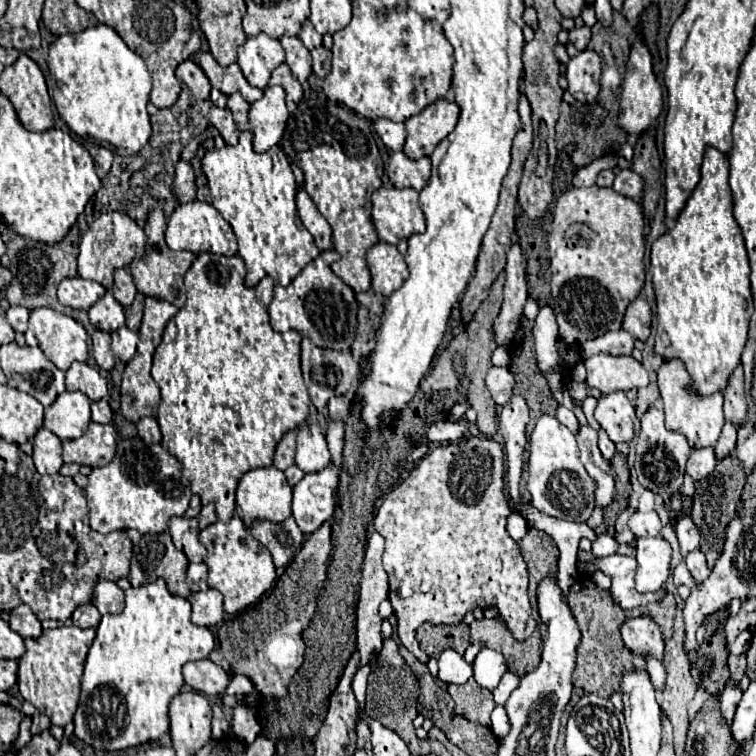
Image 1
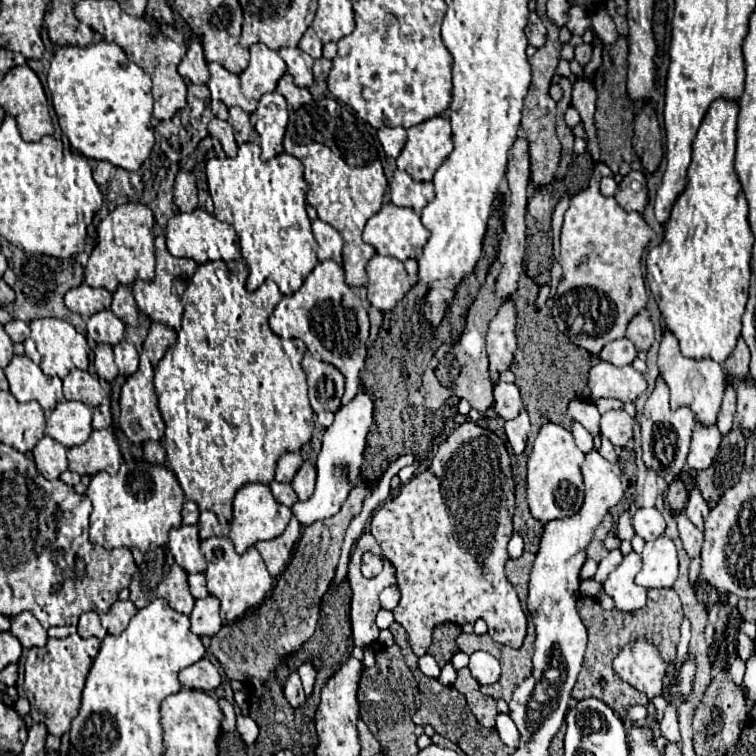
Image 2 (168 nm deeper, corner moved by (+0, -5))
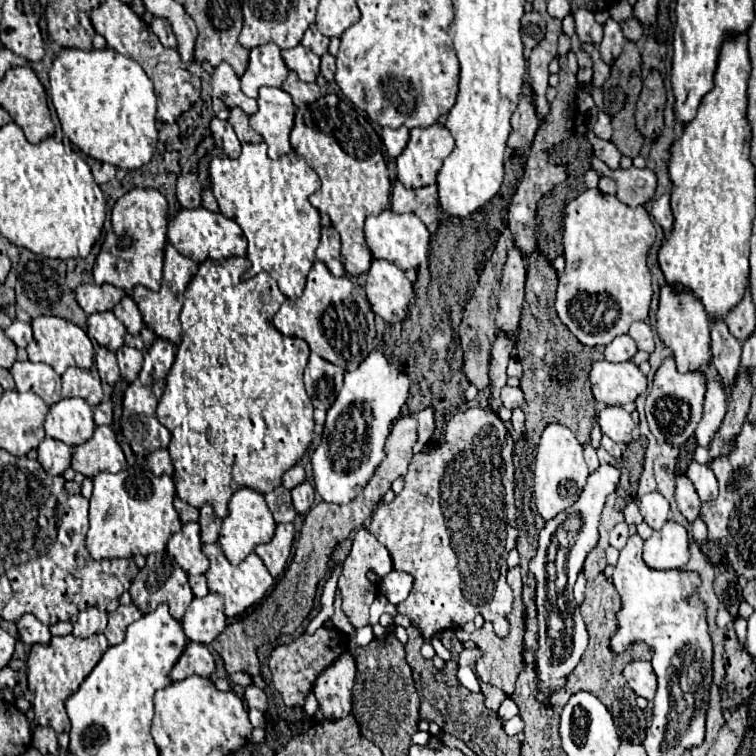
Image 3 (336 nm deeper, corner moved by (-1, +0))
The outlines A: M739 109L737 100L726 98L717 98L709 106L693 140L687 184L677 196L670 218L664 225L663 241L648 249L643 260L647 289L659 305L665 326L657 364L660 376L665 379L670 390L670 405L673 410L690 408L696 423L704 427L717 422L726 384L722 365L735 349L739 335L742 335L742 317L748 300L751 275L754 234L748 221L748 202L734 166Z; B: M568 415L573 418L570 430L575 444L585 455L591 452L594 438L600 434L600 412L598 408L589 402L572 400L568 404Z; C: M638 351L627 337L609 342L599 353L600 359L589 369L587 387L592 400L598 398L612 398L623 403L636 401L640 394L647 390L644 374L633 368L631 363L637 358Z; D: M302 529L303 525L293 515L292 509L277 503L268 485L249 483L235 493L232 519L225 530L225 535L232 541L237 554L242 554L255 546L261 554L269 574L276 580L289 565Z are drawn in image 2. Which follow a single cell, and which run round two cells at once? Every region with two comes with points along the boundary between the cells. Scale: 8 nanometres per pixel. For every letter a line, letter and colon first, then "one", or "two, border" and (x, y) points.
A: two, border (665, 327), (675, 336), (680, 350), (686, 356), (714, 359), (721, 365)
B: two, border (574, 421), (576, 420), (593, 438)
C: two, border (599, 360), (608, 361), (617, 366), (630, 365)
D: two, border (293, 515), (279, 535), (271, 539), (258, 541), (254, 545)

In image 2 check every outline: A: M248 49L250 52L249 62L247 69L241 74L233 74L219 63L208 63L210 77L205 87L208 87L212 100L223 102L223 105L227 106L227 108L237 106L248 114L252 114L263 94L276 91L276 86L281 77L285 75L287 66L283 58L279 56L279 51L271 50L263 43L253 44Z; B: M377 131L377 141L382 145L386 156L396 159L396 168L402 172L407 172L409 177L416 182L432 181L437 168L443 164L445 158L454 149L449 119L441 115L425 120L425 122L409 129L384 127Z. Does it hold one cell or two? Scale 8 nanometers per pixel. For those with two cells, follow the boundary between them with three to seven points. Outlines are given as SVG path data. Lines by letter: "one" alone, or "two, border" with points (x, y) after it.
A: two, border (238, 74), (242, 92), (247, 97), (257, 101)
B: two, border (406, 129), (406, 139), (396, 158)

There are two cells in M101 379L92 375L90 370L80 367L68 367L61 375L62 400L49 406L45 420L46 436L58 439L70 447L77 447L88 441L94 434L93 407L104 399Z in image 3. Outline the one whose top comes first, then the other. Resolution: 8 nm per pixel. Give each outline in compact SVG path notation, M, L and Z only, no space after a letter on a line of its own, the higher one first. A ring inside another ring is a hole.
M73 366L61 375L63 398L79 397L94 407L104 399L102 389L101 379L92 375L90 370Z
M79 397L62 398L49 406L45 420L46 436L77 447L94 434L93 407Z

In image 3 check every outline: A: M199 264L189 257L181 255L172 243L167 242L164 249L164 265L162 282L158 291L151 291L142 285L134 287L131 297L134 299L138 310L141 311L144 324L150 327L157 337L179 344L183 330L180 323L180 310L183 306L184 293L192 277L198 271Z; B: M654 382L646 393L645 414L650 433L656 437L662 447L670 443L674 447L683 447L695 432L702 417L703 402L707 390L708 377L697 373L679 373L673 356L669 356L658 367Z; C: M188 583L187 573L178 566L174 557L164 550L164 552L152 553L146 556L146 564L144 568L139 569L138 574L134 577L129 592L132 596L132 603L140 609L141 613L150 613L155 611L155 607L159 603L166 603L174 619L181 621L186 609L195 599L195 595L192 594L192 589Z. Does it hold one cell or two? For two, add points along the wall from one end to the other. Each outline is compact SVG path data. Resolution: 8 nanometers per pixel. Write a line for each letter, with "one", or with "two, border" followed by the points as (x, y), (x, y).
A: one
B: one
C: one

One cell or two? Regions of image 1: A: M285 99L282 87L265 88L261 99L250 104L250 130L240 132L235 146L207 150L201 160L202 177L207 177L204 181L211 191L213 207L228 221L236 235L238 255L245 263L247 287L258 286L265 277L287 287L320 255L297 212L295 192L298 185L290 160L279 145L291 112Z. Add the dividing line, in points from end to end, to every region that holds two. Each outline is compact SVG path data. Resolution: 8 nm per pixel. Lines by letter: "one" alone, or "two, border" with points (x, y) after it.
A: two, border (250, 129), (252, 133), (251, 145), (257, 152), (263, 152), (271, 146), (278, 145)

